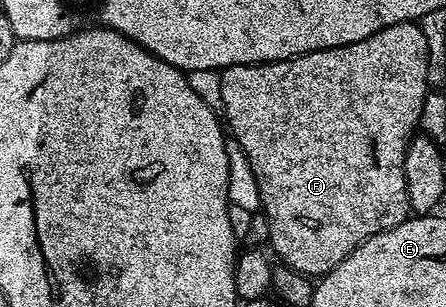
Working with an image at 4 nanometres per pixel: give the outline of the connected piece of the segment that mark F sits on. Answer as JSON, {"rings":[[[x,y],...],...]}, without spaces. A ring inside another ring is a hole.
{"rings":[[[418,23],[394,24],[385,26],[385,30],[377,30],[369,38],[361,38],[361,42],[353,42],[340,48],[326,48],[310,52],[304,56],[294,56],[288,60],[274,60],[272,64],[238,64],[220,71],[222,119],[229,129],[229,136],[238,144],[248,159],[249,166],[256,176],[260,188],[261,210],[267,215],[269,222],[269,248],[280,256],[286,267],[292,268],[302,276],[322,278],[332,272],[340,262],[361,242],[373,238],[373,234],[381,234],[402,220],[408,219],[411,207],[407,201],[407,183],[405,182],[405,154],[412,136],[419,128],[419,119],[423,103],[429,91],[427,83],[427,43],[425,34],[421,34]]]}

